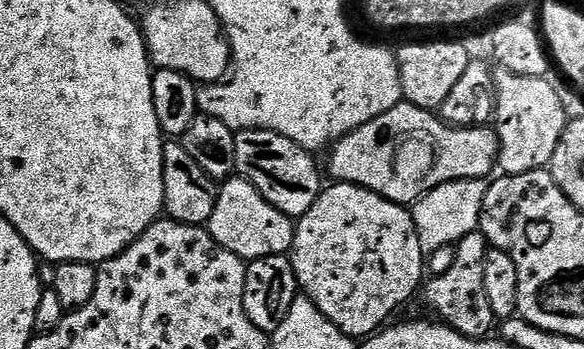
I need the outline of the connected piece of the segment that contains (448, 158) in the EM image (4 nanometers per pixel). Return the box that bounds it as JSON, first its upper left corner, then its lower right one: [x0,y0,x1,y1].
[330,102,498,205]

